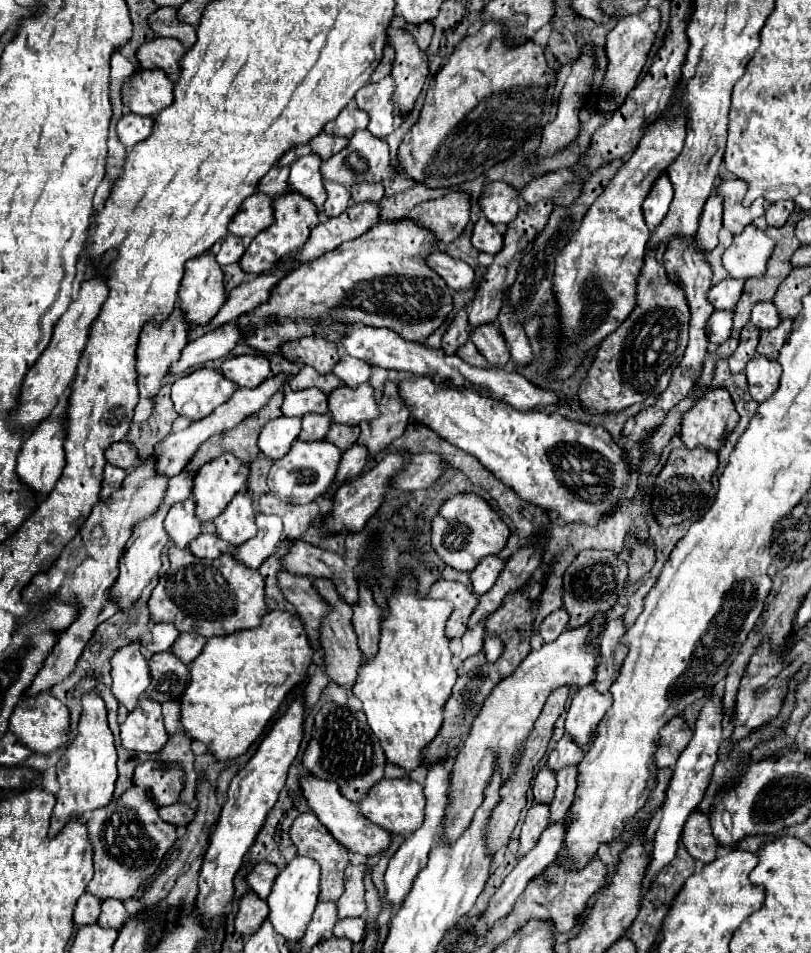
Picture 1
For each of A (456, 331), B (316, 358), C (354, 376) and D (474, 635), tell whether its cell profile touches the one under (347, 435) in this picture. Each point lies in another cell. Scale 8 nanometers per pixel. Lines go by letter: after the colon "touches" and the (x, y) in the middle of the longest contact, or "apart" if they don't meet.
A: apart
B: apart
C: apart
D: apart

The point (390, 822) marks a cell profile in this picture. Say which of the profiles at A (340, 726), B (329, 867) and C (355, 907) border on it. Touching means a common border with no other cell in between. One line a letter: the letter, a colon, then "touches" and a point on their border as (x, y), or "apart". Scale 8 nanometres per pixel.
A: touches (370, 789)
B: apart
C: apart

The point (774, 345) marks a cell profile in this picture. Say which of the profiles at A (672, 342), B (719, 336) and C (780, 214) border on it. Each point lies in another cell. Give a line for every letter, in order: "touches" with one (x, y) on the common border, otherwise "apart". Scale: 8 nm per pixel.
A: apart
B: apart
C: apart

